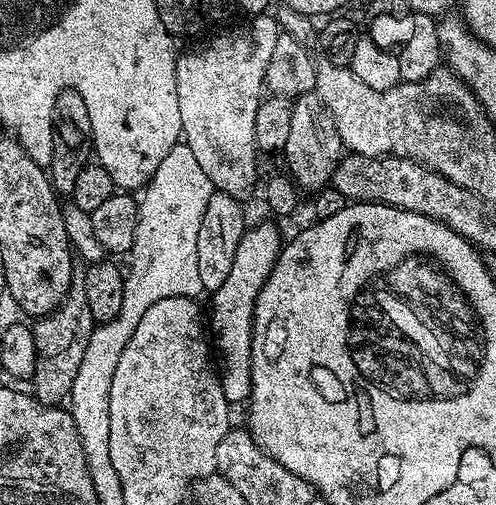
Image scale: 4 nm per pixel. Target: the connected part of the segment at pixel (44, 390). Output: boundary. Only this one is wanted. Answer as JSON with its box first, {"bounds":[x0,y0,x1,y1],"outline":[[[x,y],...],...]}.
{"bounds":[30,264,98,406],"outline":[[[73,264],[72,282],[64,301],[53,313],[35,318],[31,322],[37,361],[35,375],[30,379],[30,383],[34,385],[33,396],[41,405],[59,406],[71,396],[79,364],[82,363],[83,353],[86,352],[86,343],[90,343],[90,335],[98,324],[90,311],[90,303],[86,300],[84,270],[83,264]]]}

